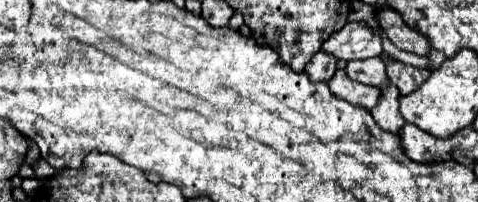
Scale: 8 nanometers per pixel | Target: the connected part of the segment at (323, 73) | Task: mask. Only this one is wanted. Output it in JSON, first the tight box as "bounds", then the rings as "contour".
{"bounds":[306,52,338,82],"contour":[[[318,52],[306,66],[306,74],[310,76],[312,82],[328,82],[334,72],[336,72],[336,62],[338,58],[332,58],[332,54]]]}

